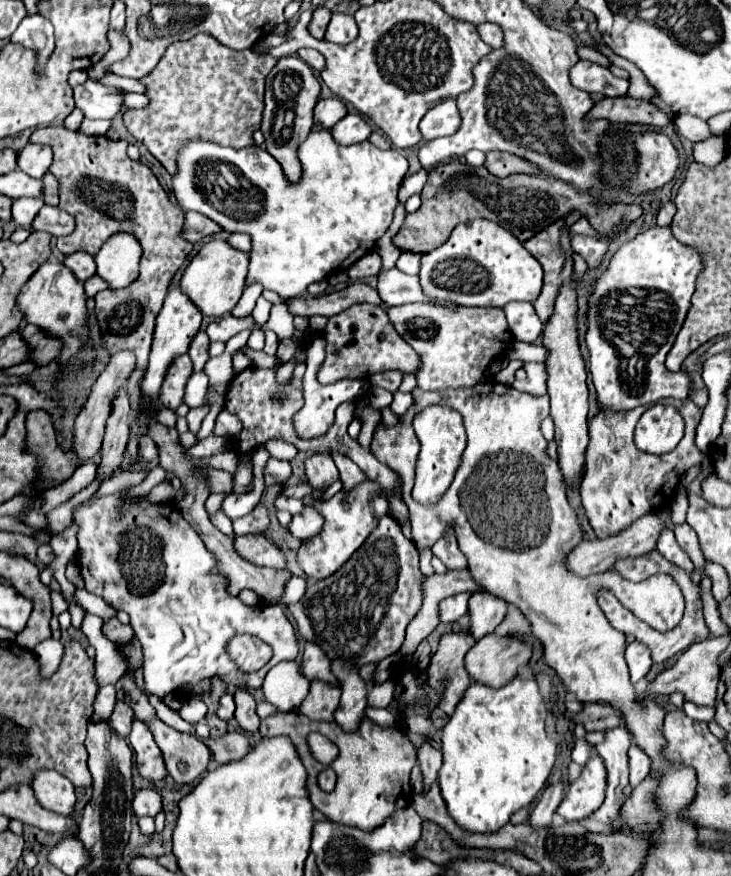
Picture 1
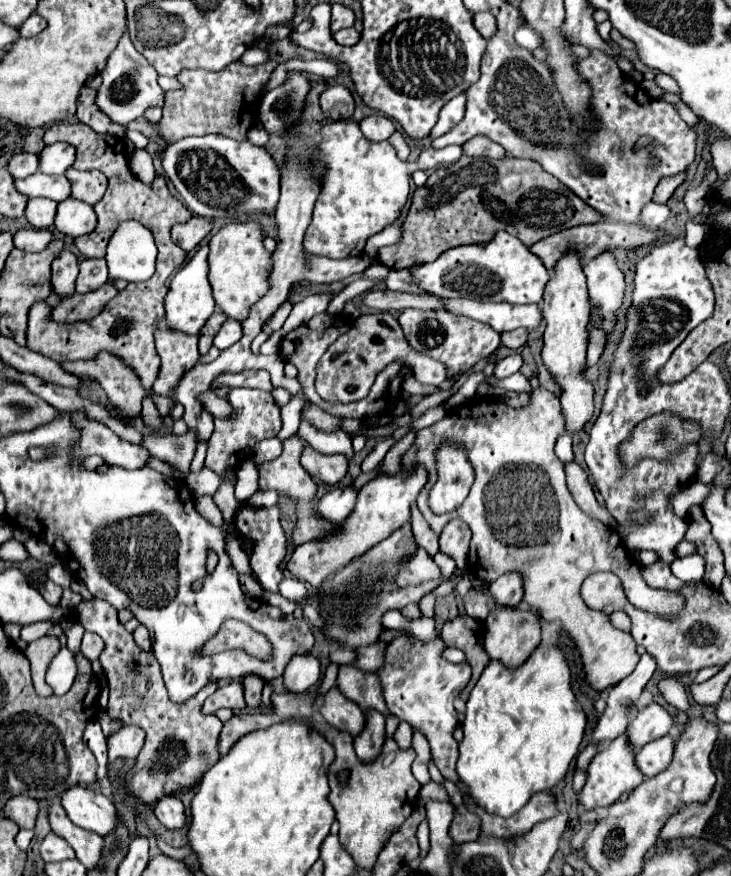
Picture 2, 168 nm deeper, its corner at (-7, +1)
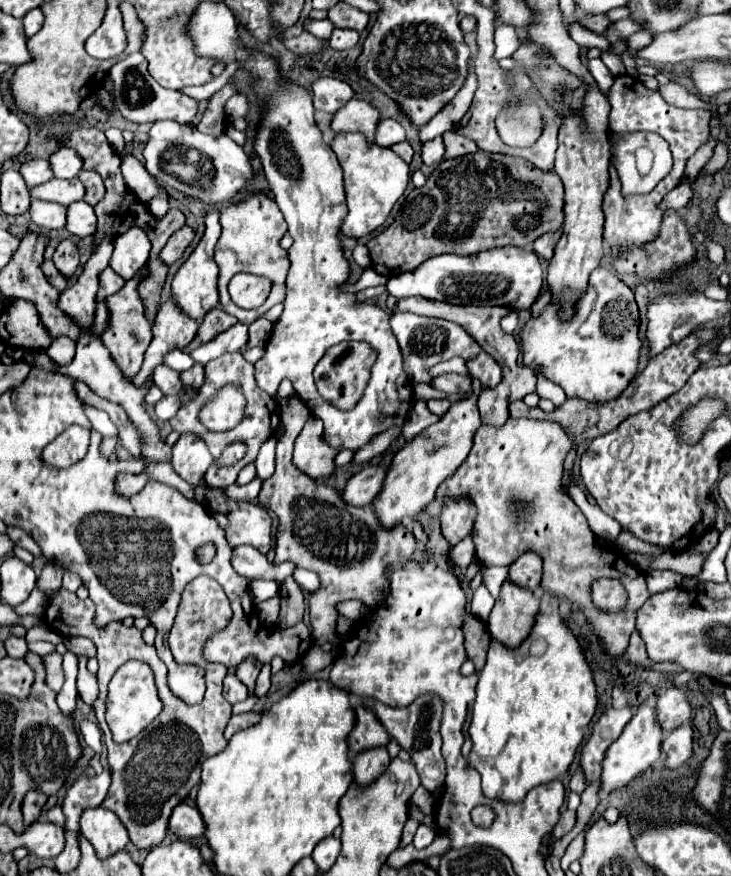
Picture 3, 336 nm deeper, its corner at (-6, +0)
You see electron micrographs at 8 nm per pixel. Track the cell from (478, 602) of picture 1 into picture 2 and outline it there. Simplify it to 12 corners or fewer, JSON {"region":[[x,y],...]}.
{"region":[[506,572],[488,594],[500,608],[518,608],[522,580]]}

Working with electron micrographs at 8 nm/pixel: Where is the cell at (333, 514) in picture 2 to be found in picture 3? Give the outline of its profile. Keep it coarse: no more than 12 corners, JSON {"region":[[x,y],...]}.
{"region":[[363,467],[343,491],[349,505],[367,505],[383,489],[389,467]]}

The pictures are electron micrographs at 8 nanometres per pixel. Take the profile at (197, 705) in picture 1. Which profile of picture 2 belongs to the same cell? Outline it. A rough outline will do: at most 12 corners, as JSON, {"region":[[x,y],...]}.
{"region":[[228,682],[206,698],[202,712],[246,708],[242,684]]}

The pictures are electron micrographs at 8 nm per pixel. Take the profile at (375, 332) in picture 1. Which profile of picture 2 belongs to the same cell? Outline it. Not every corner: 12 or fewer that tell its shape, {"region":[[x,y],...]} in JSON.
{"region":[[390,312],[360,314],[320,358],[316,392],[360,400],[400,362],[420,384],[446,380]]}

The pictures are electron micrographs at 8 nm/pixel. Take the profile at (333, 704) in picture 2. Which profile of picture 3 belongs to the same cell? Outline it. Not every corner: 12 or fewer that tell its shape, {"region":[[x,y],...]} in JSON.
{"region":[[357,707],[351,757],[387,747],[391,737],[371,709]]}

